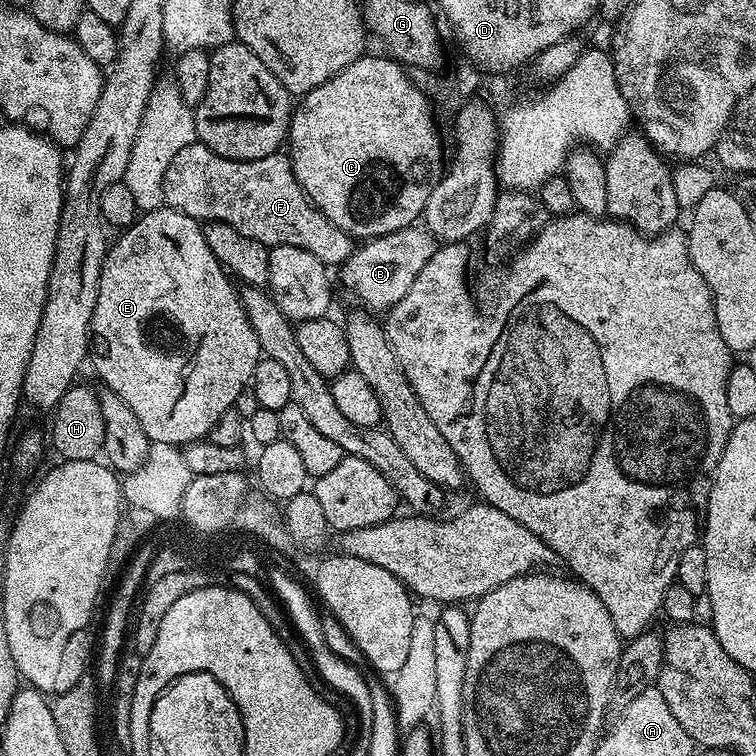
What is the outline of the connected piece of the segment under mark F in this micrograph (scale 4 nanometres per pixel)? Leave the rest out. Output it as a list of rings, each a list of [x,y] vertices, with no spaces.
[[[194,143],[178,150],[174,154],[174,162],[170,162],[170,170],[166,170],[164,179],[165,205],[179,212],[184,212],[190,218],[201,222],[217,220],[226,222],[226,226],[234,226],[238,234],[246,234],[246,238],[254,238],[254,242],[274,246],[298,246],[298,250],[310,250],[318,262],[329,266],[339,266],[352,256],[354,251],[353,237],[349,236],[330,218],[319,212],[292,172],[292,161],[287,155],[277,154],[258,158],[257,160],[231,160],[214,154],[214,150],[205,144]]]

